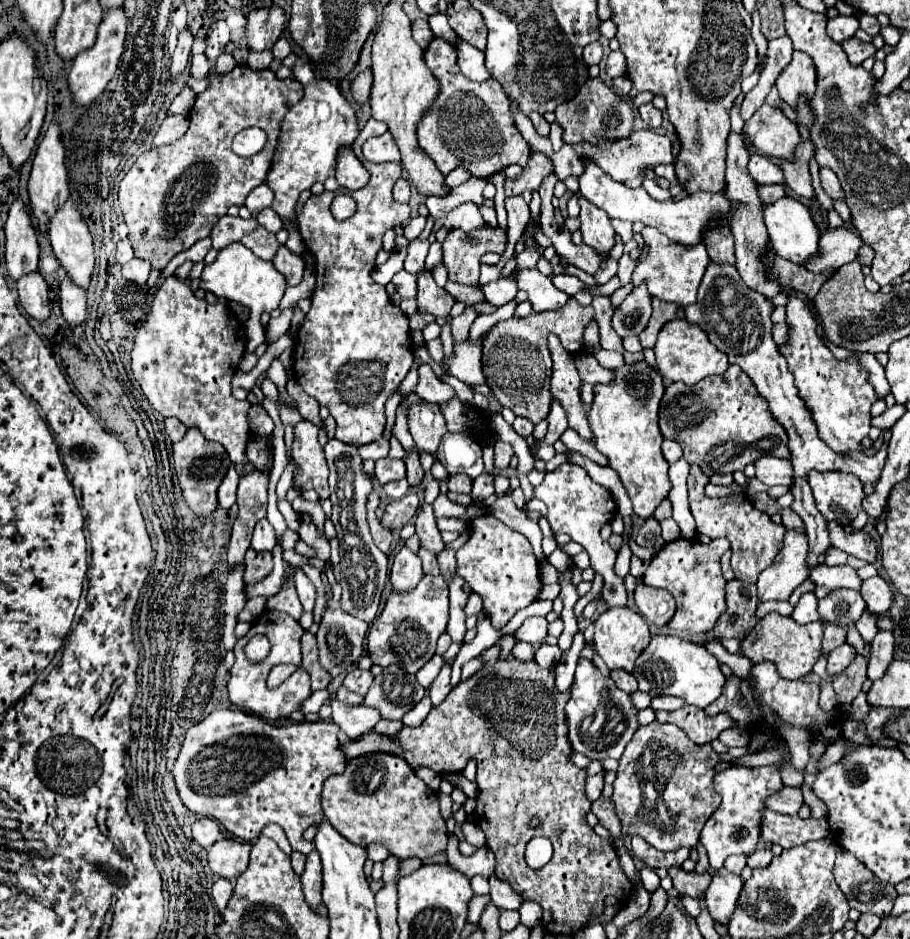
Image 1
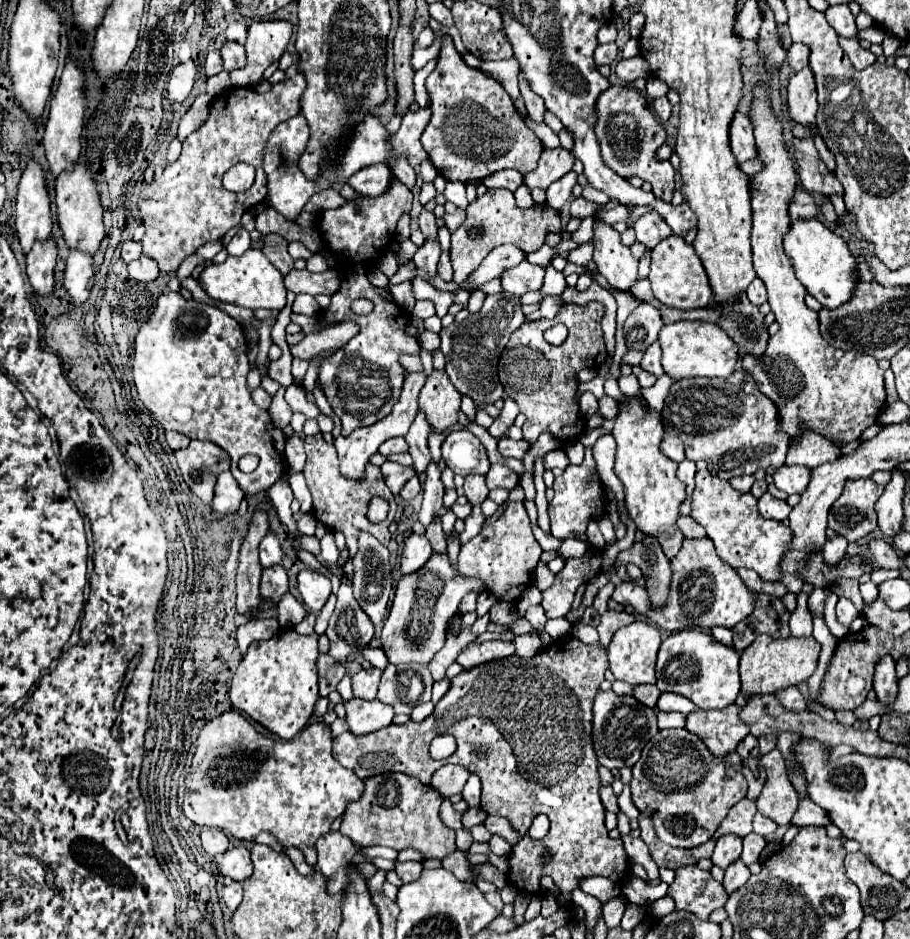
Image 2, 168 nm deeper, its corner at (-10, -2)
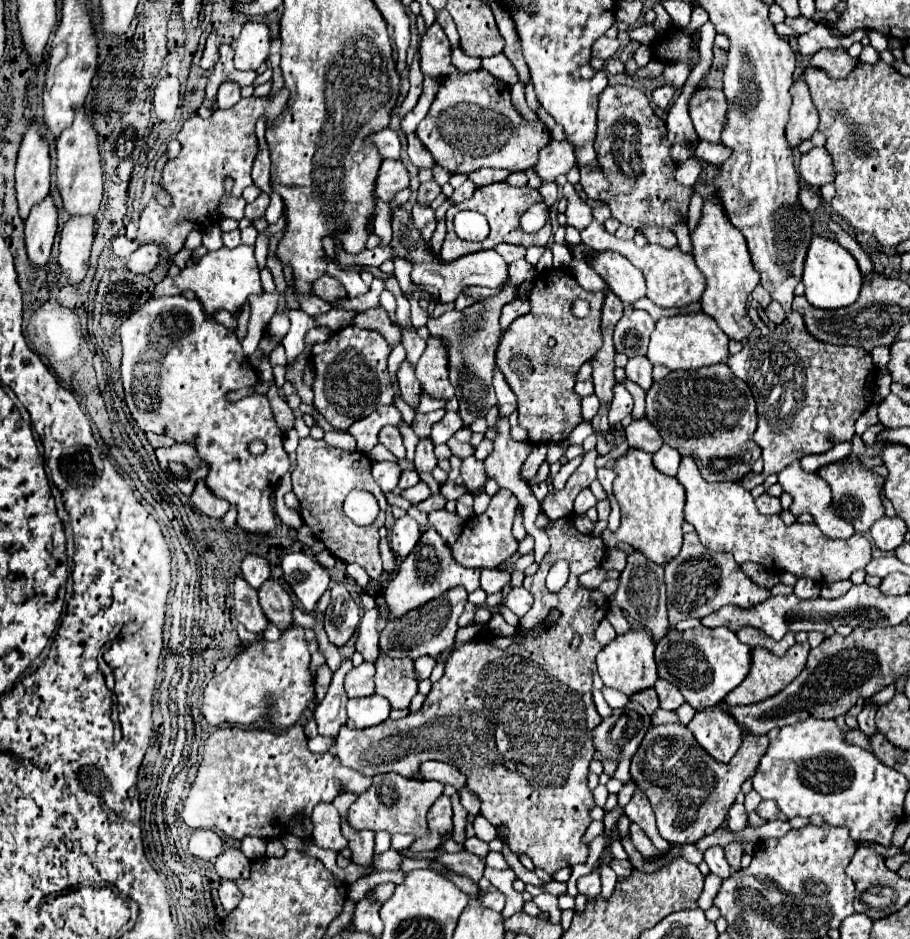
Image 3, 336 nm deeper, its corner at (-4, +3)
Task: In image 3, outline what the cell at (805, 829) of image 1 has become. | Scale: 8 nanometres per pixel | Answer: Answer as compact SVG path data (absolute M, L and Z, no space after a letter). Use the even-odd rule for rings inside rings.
M734 804L728 812L728 828L732 828L734 832L738 830L744 830L748 826L748 814L746 814L746 808L744 804Z

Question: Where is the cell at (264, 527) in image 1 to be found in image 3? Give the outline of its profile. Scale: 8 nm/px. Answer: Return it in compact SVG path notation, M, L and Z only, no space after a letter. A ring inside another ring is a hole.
M250 552L242 562L242 574L252 588L260 588L260 584L270 578L270 562L264 556Z

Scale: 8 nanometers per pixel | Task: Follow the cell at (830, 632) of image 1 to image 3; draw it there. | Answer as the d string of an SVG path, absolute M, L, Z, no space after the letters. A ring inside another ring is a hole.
M840 580L840 582L836 582L836 584L822 586L820 596L822 596L822 598L840 598L840 596L844 596L844 594L848 592L850 586L852 586L850 580Z

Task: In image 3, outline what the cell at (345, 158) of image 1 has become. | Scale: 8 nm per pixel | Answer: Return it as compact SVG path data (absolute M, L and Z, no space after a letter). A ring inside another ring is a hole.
M382 160L374 194L384 202L392 202L398 190L408 188L408 172L400 160Z

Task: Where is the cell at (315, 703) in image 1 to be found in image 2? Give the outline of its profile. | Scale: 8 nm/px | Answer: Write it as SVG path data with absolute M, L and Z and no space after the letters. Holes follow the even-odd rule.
M333 691L330 695L331 702L342 702L346 705L346 713L348 713L348 729L354 735L368 735L374 733L382 727L388 727L392 723L394 711L390 705L374 699L374 701L364 701L364 699L350 699L344 701L338 697L337 691Z

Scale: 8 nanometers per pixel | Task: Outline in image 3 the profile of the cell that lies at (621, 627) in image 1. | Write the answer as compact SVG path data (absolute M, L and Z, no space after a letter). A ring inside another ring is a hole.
M630 628L626 634L616 636L600 650L600 654L596 656L596 662L598 662L598 674L600 674L602 682L628 696L638 690L654 686L654 682L658 678L656 662L654 662L654 642L652 642L652 636L644 630Z

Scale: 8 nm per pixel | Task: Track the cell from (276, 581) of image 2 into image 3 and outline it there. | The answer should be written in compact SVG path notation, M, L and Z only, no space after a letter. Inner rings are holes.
M268 578L260 586L258 596L260 596L260 606L270 622L278 624L280 628L286 628L288 624L292 624L292 616L290 616L292 600L290 600L288 592L276 580Z

